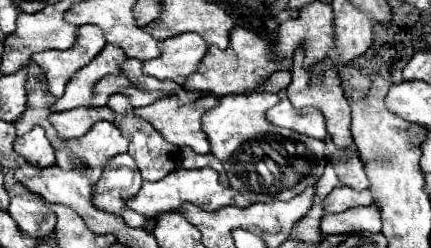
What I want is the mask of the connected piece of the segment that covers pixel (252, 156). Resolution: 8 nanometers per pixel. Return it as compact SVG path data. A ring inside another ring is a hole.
M245 93L227 95L219 105L203 115L203 131L209 137L211 153L221 159L231 187L239 189L251 203L279 199L287 201L305 187L319 181L325 169L325 143L295 131L281 129L267 121L265 113L283 93ZM264 180L264 181L263 181ZM263 181L263 183L261 183Z

